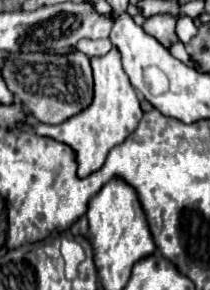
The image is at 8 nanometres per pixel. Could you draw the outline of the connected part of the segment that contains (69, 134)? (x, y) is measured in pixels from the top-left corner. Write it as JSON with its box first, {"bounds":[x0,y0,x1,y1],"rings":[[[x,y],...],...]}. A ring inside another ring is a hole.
{"bounds":[29,47,143,177],"rings":[[[113,47],[107,55],[91,57],[89,61],[93,67],[93,81],[95,81],[93,101],[91,101],[89,109],[83,109],[81,113],[69,117],[69,121],[63,121],[61,125],[45,125],[35,119],[31,119],[31,123],[29,123],[29,129],[33,129],[37,135],[47,135],[51,139],[63,141],[77,153],[79,177],[87,177],[89,173],[97,171],[105,163],[107,153],[115,145],[123,143],[135,131],[135,127],[139,125],[141,115],[143,115],[137,93],[121,67],[121,55],[117,53],[117,47]]]}

